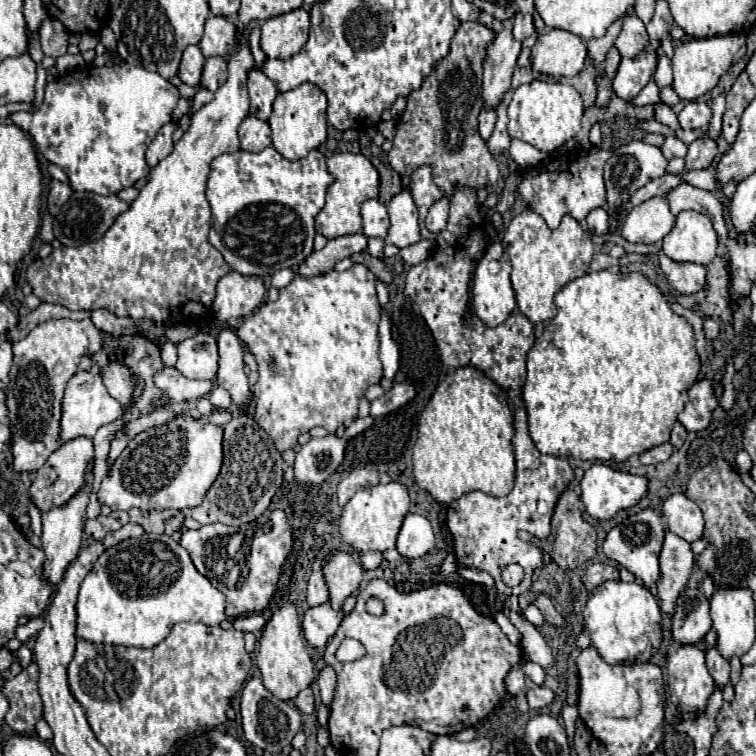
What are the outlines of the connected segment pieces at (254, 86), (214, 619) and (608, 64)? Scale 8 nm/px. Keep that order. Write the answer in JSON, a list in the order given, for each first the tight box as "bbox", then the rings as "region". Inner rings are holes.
[{"bbox":[247,68,277,120],"region":[[[253,68],[247,78],[247,88],[251,96],[251,114],[259,120],[269,120],[271,106],[277,96],[275,84],[259,68]]]},{"bbox":[77,534,225,648],"region":[[[143,534],[139,538],[129,538],[119,542],[117,546],[107,548],[93,570],[81,582],[79,598],[77,598],[77,638],[101,644],[121,644],[135,648],[153,648],[161,640],[167,638],[173,624],[191,620],[207,626],[219,626],[225,616],[225,596],[197,572],[187,556],[187,550],[173,542],[169,536],[159,534]]]},{"bbox":[605,46,621,78],"region":[[[613,46],[609,52],[607,52],[607,60],[605,60],[605,72],[609,78],[615,76],[617,68],[619,68],[619,62],[621,62],[621,56],[619,56],[619,50]]]}]

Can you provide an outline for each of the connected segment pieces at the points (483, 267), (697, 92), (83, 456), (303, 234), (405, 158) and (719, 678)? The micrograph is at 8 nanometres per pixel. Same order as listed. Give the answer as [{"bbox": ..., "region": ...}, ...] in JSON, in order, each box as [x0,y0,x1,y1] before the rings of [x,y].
[{"bbox":[471,242,515,328],"region":[[[493,242],[489,246],[489,250],[485,252],[485,256],[479,260],[479,264],[473,272],[473,286],[471,286],[473,312],[489,328],[503,324],[509,318],[509,314],[515,310],[515,292],[511,288],[509,272],[511,272],[511,262],[509,262],[503,246],[499,242]]]},{"bbox":[673,34,743,100],"region":[[[727,34],[727,36],[713,36],[713,38],[699,38],[699,40],[691,40],[681,44],[679,48],[675,48],[675,56],[673,56],[673,90],[679,94],[679,98],[683,100],[697,100],[699,96],[711,92],[719,78],[731,68],[733,64],[733,56],[735,52],[743,46],[743,36],[735,36],[735,34]]]},{"bbox":[31,438,93,512],"region":[[[75,438],[57,448],[47,458],[43,468],[37,470],[37,476],[31,484],[31,500],[37,504],[37,508],[41,512],[47,512],[53,506],[63,506],[71,496],[75,496],[85,484],[83,476],[87,472],[87,462],[91,458],[93,458],[93,442],[89,438]]]},{"bbox":[207,146,335,278],"region":[[[269,146],[269,148],[265,148],[263,152],[257,152],[257,154],[245,152],[245,150],[237,150],[237,152],[233,152],[233,154],[221,154],[219,158],[215,158],[215,160],[211,162],[211,174],[209,174],[209,182],[207,182],[207,200],[209,200],[211,212],[213,212],[213,216],[211,216],[209,244],[215,246],[215,248],[223,254],[223,258],[225,258],[225,262],[231,266],[231,270],[235,270],[235,272],[239,272],[239,274],[243,274],[243,276],[259,276],[259,278],[263,278],[263,276],[275,274],[275,272],[281,270],[281,268],[291,268],[291,266],[301,264],[301,262],[305,262],[305,258],[313,252],[315,216],[321,212],[321,208],[323,208],[323,204],[325,204],[327,188],[329,188],[333,182],[335,182],[335,176],[331,176],[331,172],[327,172],[327,158],[325,158],[325,154],[323,154],[321,150],[311,150],[307,158],[297,160],[297,162],[291,162],[291,160],[283,158],[273,146]]]},{"bbox":[389,22,499,196],"region":[[[461,22],[457,28],[449,54],[437,62],[435,70],[423,80],[421,88],[407,98],[407,108],[397,122],[397,134],[393,138],[393,148],[389,150],[389,164],[401,178],[411,176],[419,166],[429,166],[433,170],[435,184],[443,190],[445,196],[453,194],[455,186],[465,186],[471,190],[491,188],[499,178],[499,168],[493,154],[487,150],[487,142],[477,132],[477,116],[483,108],[481,98],[481,78],[483,78],[483,60],[487,56],[487,44],[495,38],[491,28],[485,28],[479,22]]]},{"bbox":[705,648,729,690],"region":[[[711,648],[705,652],[707,654],[707,668],[711,678],[715,680],[715,686],[719,690],[725,688],[725,684],[729,684],[729,660],[725,660],[717,648]]]}]

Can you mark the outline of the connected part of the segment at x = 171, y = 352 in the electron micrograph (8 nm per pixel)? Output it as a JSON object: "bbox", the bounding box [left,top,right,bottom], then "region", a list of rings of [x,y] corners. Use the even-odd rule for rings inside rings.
{"bbox":[161,342,177,366],"region":[[[165,342],[165,344],[163,344],[163,350],[161,350],[161,356],[163,356],[163,364],[165,364],[165,366],[175,366],[175,360],[177,360],[175,344]]]}

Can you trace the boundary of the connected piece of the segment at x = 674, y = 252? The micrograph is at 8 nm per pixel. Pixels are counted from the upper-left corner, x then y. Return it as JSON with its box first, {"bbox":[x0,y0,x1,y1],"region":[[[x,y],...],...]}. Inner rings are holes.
{"bbox":[663,212,717,266],"region":[[[681,212],[673,230],[663,238],[663,252],[675,262],[707,266],[717,256],[717,232],[711,220],[701,212]]]}

